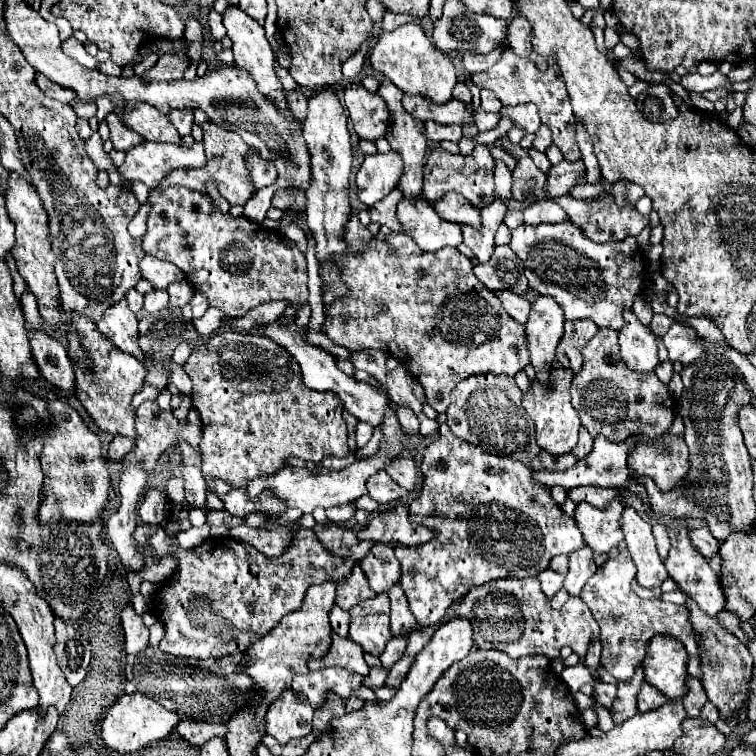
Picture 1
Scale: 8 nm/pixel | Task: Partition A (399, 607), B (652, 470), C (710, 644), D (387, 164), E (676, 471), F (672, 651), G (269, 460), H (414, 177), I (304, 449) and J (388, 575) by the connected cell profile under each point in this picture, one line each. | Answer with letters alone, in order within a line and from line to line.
A
B E
C
D
F
G I
H
J

